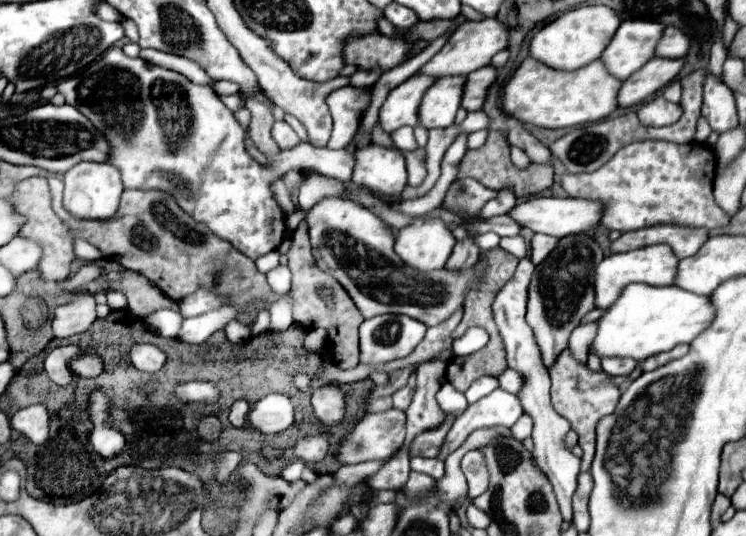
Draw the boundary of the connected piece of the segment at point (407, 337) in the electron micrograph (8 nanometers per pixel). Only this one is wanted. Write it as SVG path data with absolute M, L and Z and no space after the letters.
M378 315L372 319L366 319L360 325L360 365L384 365L394 359L408 357L414 347L424 339L426 325L420 321L412 321L412 317L404 315Z

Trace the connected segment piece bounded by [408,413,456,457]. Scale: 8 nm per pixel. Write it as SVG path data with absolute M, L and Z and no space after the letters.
M446 413L444 421L438 427L418 433L408 447L408 455L410 457L438 457L438 453L444 445L444 439L446 439L450 427L454 425L454 421L456 421L456 417Z

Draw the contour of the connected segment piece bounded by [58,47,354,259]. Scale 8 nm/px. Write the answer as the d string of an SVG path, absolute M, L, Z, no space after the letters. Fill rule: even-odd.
M118 47L108 49L96 63L92 63L88 71L60 81L58 91L66 97L68 105L76 105L76 109L82 111L82 115L86 115L90 123L106 137L110 145L108 163L118 167L118 171L122 173L124 189L156 189L172 195L188 215L192 215L198 223L204 223L214 235L232 243L240 253L250 259L278 249L284 241L286 217L272 195L272 183L284 173L288 173L288 169L302 167L322 175L340 177L342 181L352 177L354 155L346 153L344 149L316 149L306 141L298 143L292 149L280 149L274 155L266 155L268 165L258 163L246 149L246 131L236 123L232 111L222 103L222 99L214 93L212 87L196 85L184 75L152 65L140 57L130 59Z

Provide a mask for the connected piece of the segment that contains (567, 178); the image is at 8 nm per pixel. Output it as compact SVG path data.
M638 141L626 145L594 173L564 173L562 187L570 197L600 201L604 205L600 225L616 231L638 231L652 225L704 227L708 231L722 229L730 223L712 197L712 181L716 175L714 153L710 147L668 145L664 141Z

